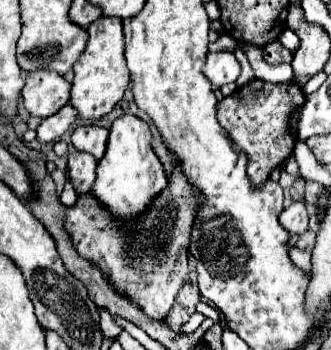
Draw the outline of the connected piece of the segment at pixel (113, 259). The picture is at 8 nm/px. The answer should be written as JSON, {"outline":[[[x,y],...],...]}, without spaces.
{"outline":[[[173,152],[169,156],[173,172],[167,182],[167,188],[151,200],[149,208],[141,216],[133,220],[117,220],[117,216],[113,216],[91,192],[79,194],[73,206],[63,206],[63,228],[67,230],[77,254],[95,264],[101,270],[103,278],[109,276],[109,280],[113,280],[113,284],[117,284],[117,288],[125,292],[125,298],[131,304],[139,306],[141,312],[151,320],[167,318],[181,286],[189,280],[189,236],[193,230],[193,220],[197,218],[197,200],[201,200],[201,196],[193,192],[189,180],[185,180],[181,164],[177,164],[177,156],[173,156]]]}

